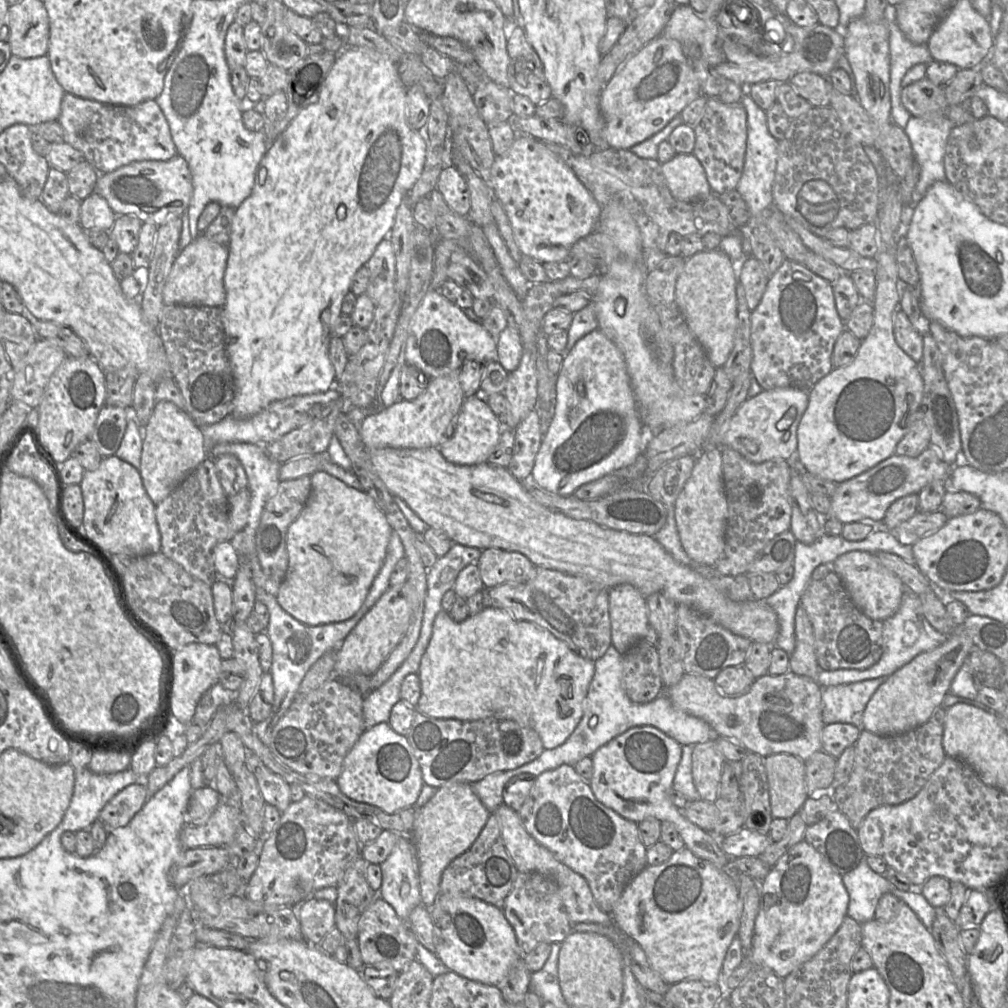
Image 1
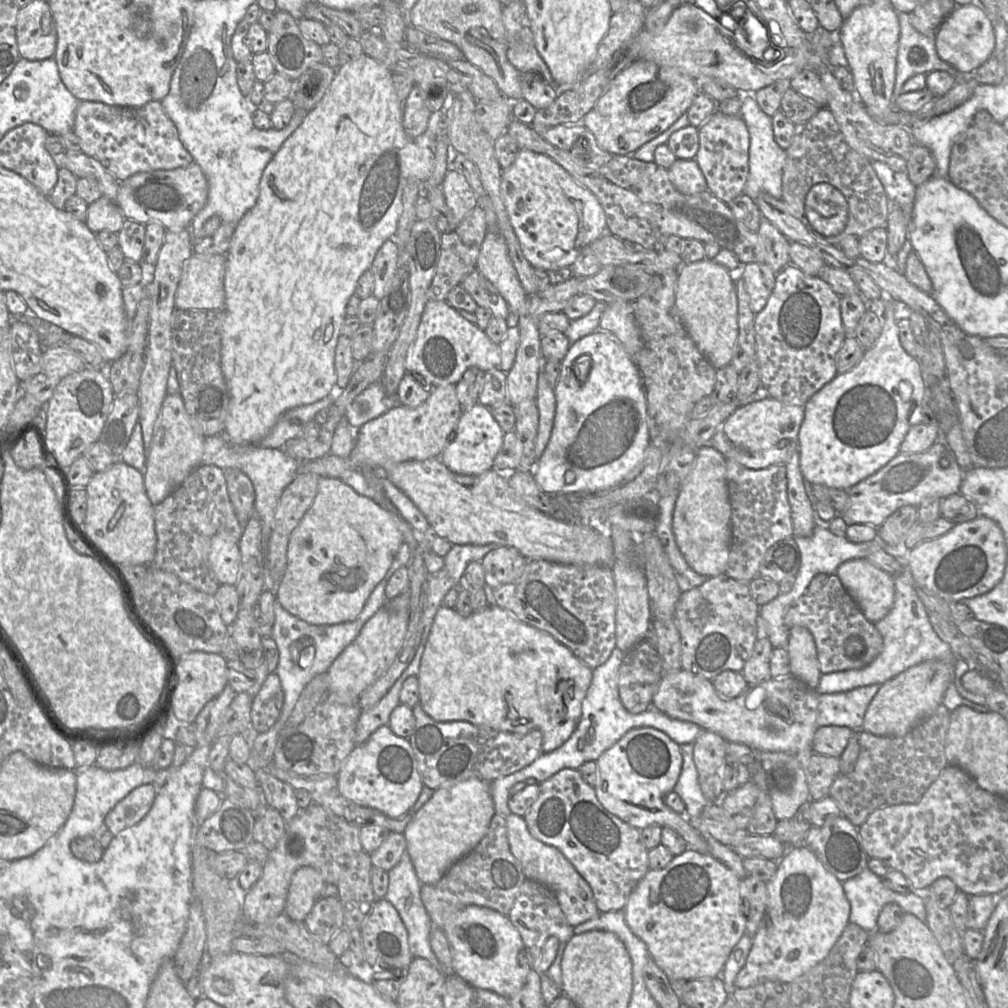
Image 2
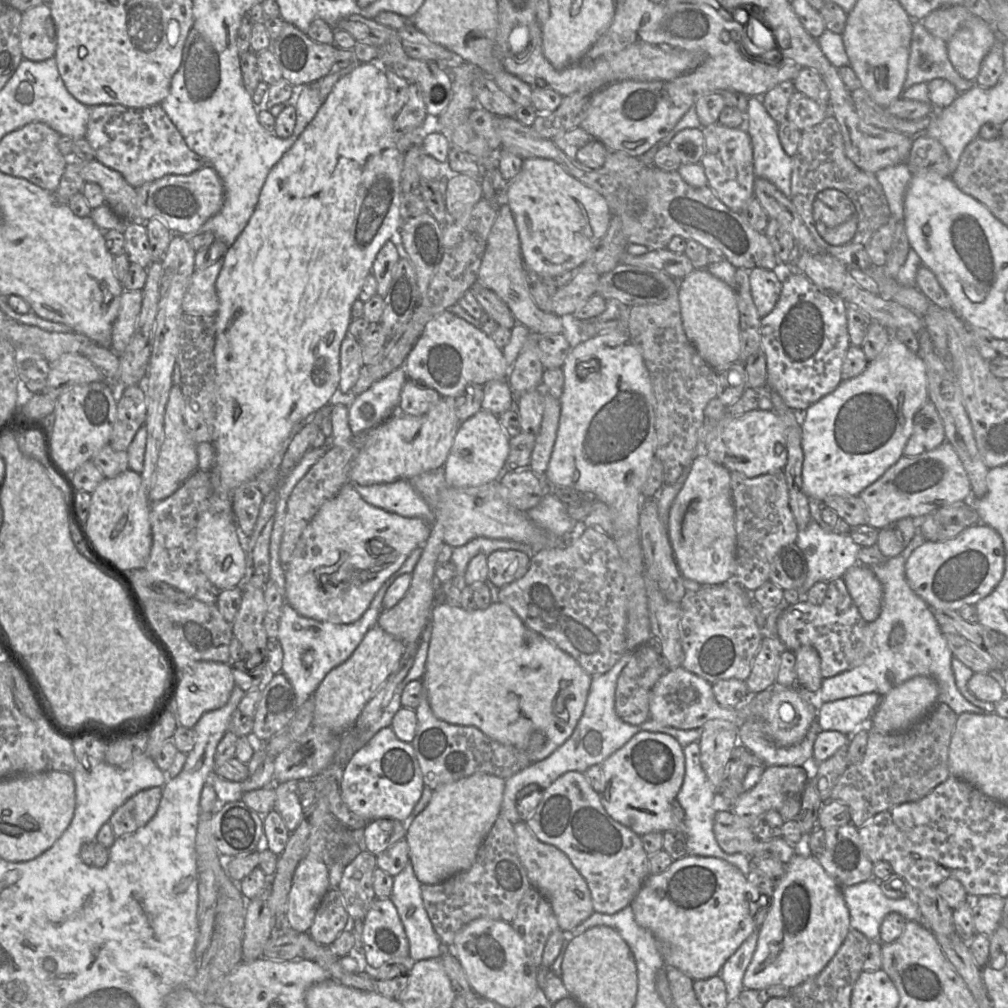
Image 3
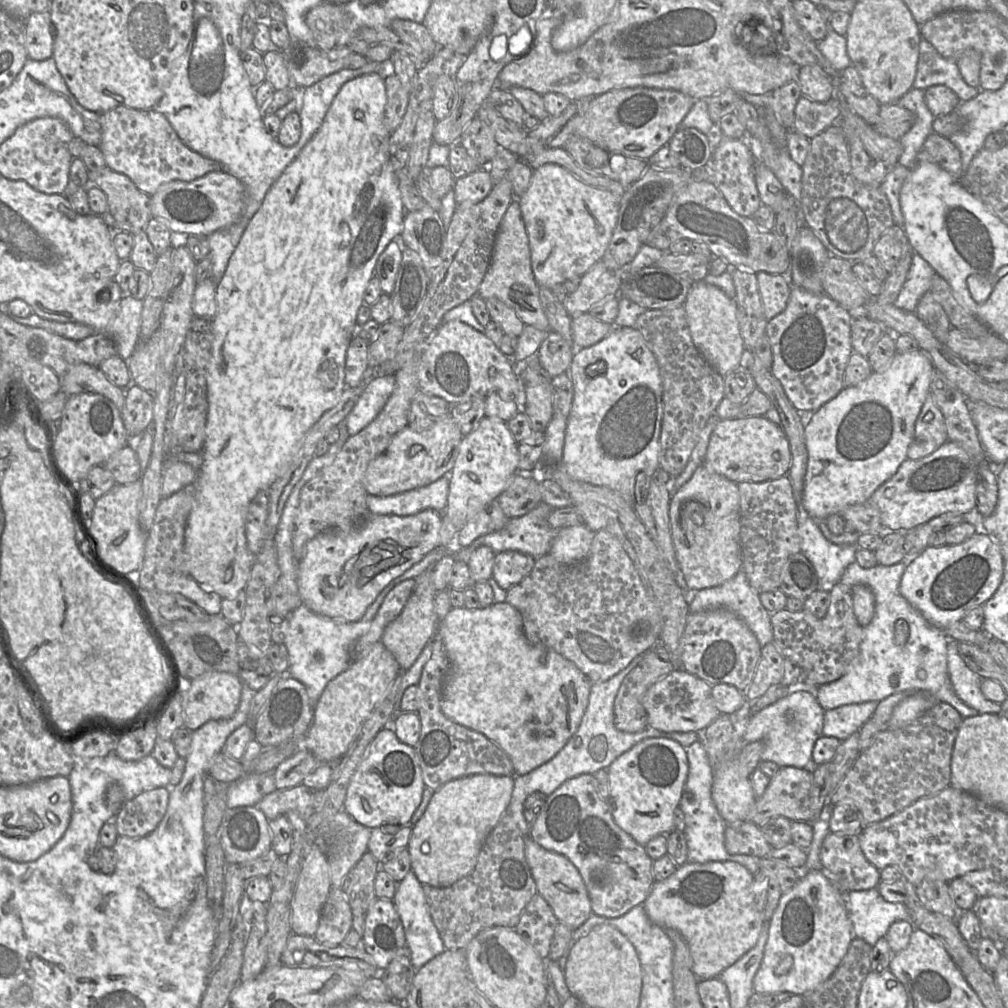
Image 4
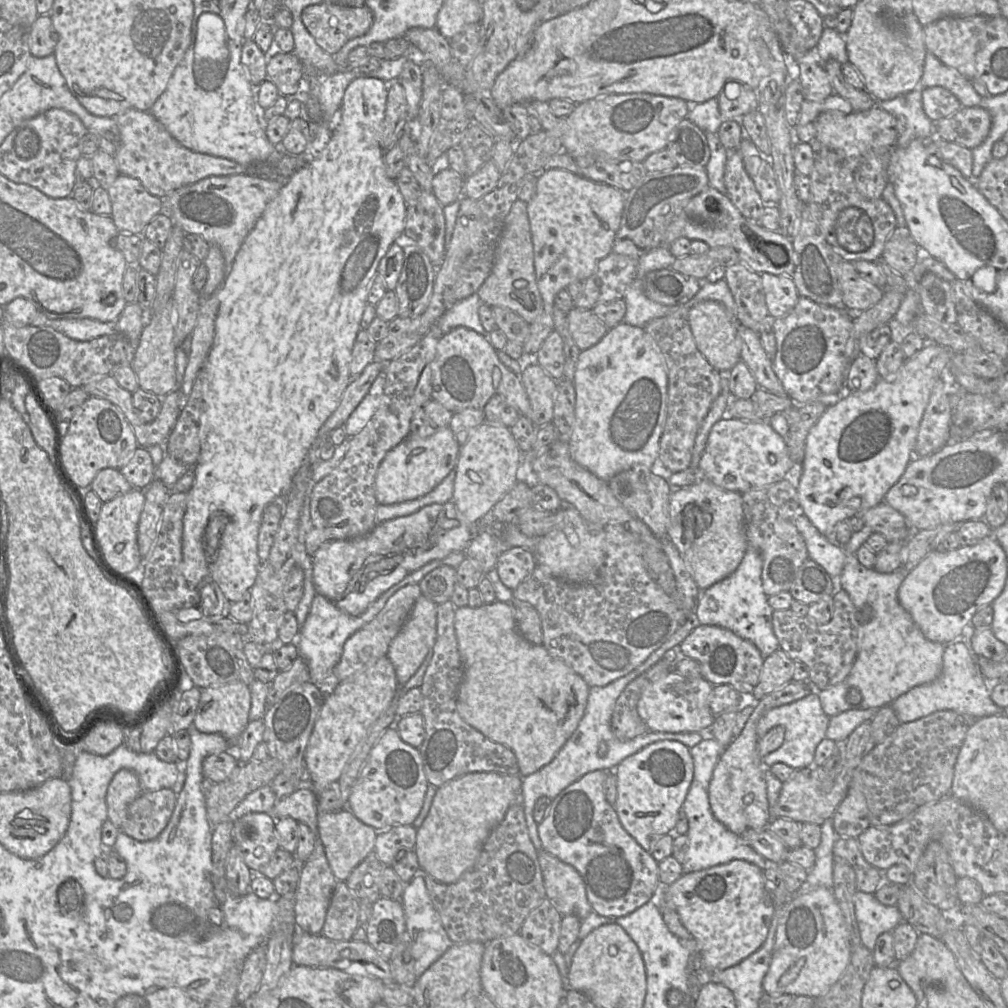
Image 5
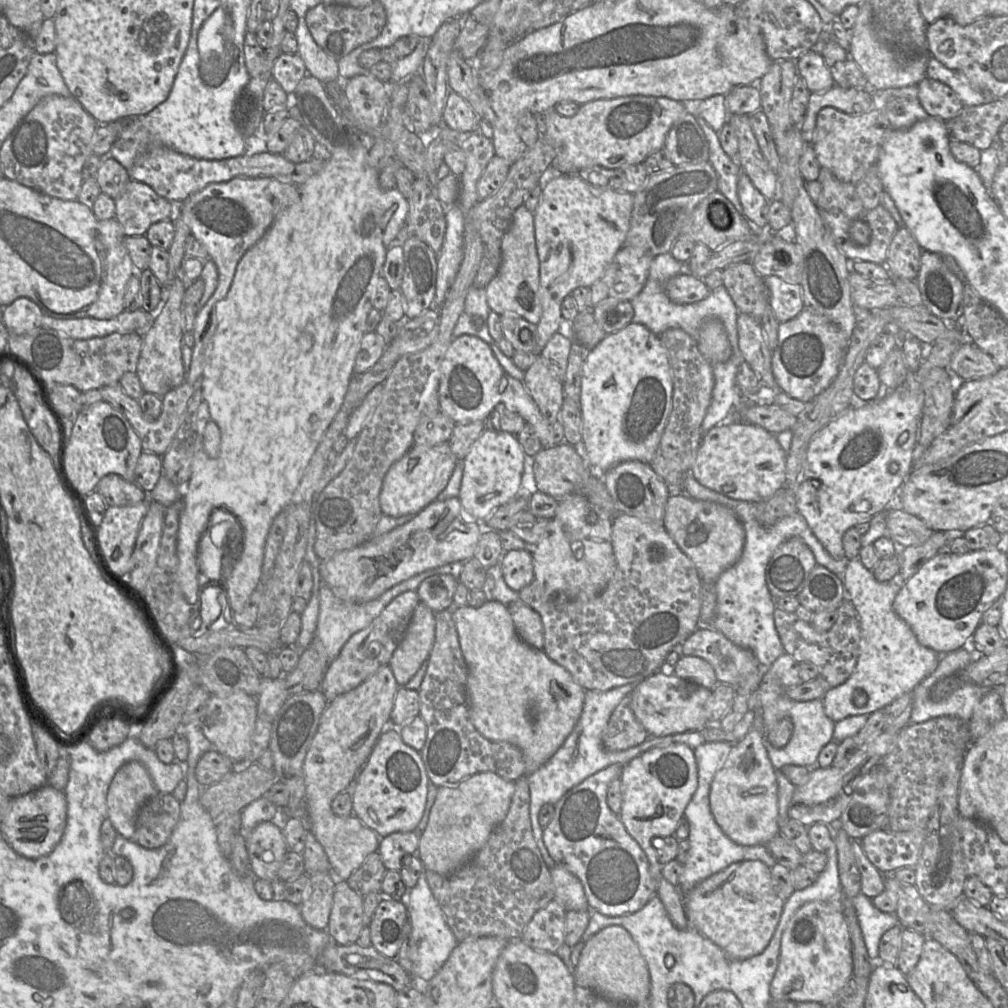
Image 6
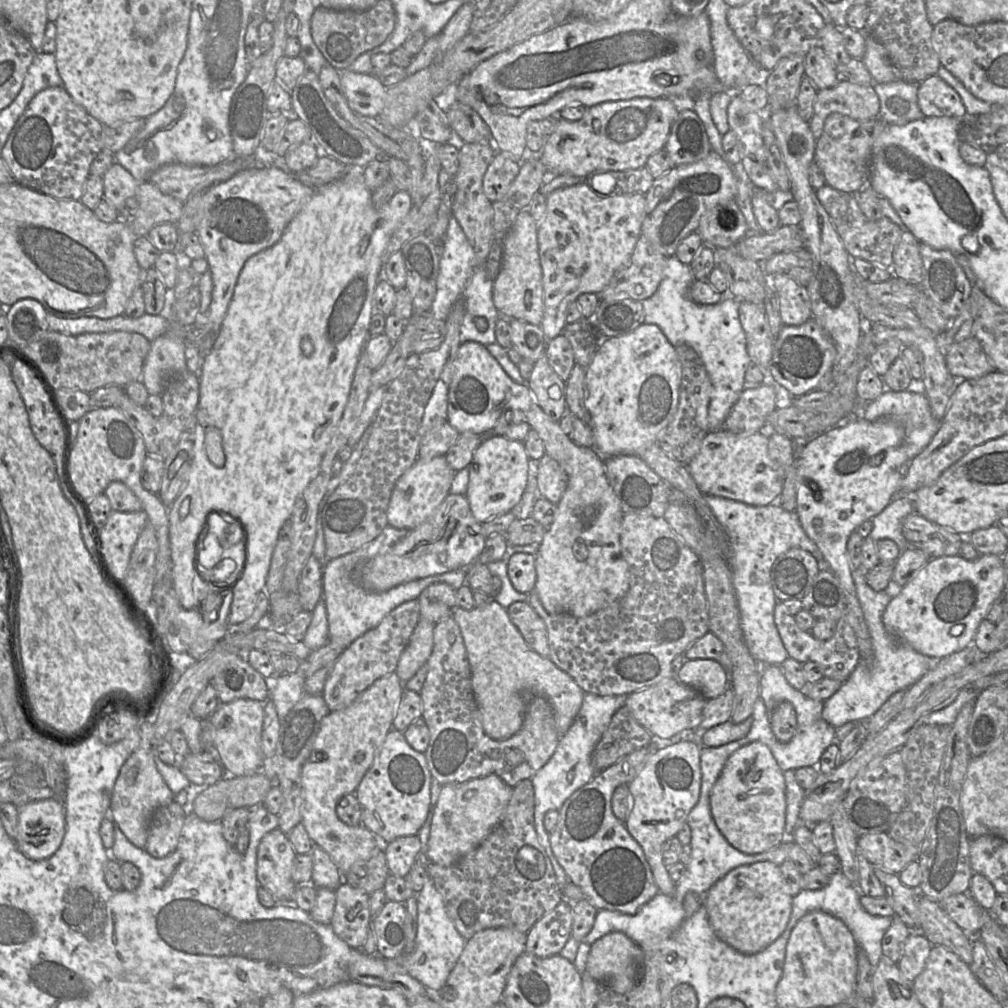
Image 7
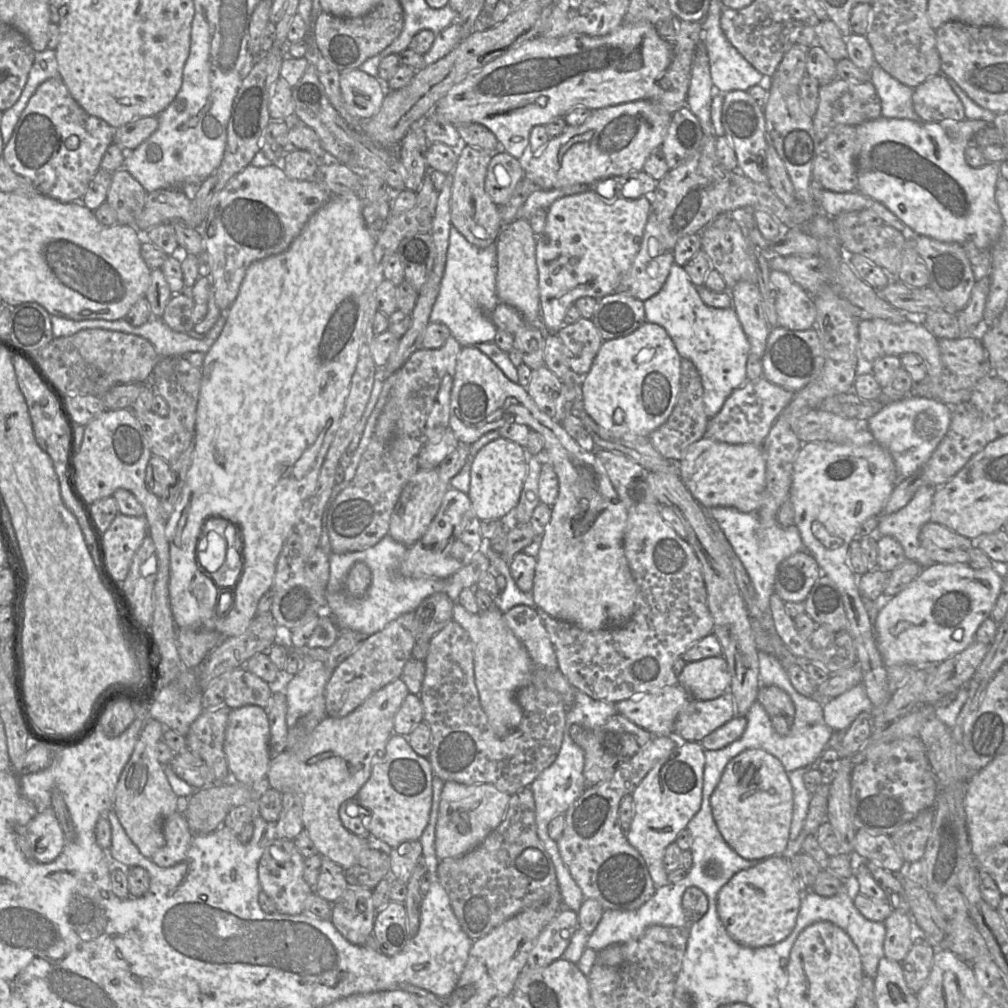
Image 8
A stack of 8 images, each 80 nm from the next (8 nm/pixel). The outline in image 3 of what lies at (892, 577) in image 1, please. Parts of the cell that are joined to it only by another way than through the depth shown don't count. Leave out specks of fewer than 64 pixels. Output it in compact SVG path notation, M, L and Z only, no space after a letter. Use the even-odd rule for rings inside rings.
M858 562L842 579L862 618L873 622L881 612L883 588L871 568Z

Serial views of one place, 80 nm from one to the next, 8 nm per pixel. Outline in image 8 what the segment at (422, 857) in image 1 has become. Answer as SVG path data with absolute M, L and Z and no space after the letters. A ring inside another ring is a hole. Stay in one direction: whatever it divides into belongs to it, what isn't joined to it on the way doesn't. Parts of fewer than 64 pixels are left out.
M446 781L442 788L435 832L435 852L442 861L458 858L479 846L501 823L510 795L491 784L462 784Z

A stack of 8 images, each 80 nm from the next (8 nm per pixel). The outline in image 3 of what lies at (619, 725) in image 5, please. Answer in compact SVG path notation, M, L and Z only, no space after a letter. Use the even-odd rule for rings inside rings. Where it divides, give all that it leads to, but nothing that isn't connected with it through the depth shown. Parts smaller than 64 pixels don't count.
M644 644L630 652L632 652L631 658L618 677L615 709L623 722L630 725L640 725L649 719L652 689L658 679L669 670L669 665L662 653L655 651L650 644Z

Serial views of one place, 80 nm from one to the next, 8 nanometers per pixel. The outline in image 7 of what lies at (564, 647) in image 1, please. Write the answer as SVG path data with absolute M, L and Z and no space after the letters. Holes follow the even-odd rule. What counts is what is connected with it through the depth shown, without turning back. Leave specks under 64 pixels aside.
M495 600L472 610L457 607L453 613L453 619L460 627L464 640L471 667L472 688L484 732L494 740L506 740L516 734L521 729L524 720L525 695L530 694L543 696L549 701L556 720L556 730L562 737L577 717L585 695L574 679L559 669L549 658L535 652L512 623L507 609Z

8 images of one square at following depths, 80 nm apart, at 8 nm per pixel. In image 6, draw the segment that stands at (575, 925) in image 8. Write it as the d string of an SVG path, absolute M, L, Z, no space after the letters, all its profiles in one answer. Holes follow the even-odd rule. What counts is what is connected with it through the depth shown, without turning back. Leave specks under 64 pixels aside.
M556 901L549 902L534 914L523 931L522 940L535 950L555 953L565 944L566 914Z

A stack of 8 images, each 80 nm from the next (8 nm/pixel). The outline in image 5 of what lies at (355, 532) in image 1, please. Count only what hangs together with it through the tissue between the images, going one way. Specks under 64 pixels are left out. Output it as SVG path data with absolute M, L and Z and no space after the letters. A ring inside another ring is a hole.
M449 501L425 506L409 516L378 523L365 536L326 542L312 556L315 591L343 612L359 616L408 574L451 553L465 552L478 531L479 525L468 524L454 502Z

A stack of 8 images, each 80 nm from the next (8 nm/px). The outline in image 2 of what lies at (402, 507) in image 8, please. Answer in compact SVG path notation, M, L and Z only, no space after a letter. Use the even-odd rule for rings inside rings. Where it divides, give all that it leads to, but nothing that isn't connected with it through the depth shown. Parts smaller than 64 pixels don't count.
M456 384L434 386L421 405L411 408L398 403L381 416L363 424L358 429L356 444L349 457L341 458L329 453L322 458L300 461L297 474L314 473L340 479L345 472L360 470L362 467L385 470L386 467L404 461L440 457L455 436L462 412Z

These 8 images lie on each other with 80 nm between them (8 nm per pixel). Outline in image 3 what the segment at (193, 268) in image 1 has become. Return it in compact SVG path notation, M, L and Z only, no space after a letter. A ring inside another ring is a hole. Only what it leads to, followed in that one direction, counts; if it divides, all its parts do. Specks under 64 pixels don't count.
M218 260L206 269L194 271L182 301L184 313L217 314L219 299L215 284L221 269L222 260Z

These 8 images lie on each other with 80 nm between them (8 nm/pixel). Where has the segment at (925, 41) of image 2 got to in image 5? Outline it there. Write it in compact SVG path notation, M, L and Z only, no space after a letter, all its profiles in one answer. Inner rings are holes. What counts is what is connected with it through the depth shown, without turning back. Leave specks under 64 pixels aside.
M927 51L919 88L940 86L949 90L960 101L962 107L979 106L982 97L971 83L956 68L943 64Z

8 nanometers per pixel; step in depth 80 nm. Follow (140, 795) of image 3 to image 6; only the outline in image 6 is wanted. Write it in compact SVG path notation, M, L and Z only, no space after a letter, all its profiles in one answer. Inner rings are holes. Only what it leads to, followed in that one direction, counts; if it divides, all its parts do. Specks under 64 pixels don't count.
M157 793L139 809L133 841L157 849L168 841L180 818L180 802L172 793Z

